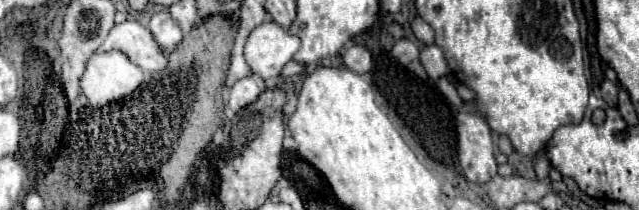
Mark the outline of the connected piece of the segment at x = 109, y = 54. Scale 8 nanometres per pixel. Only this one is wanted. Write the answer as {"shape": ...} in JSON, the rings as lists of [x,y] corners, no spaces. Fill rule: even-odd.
{"shape":[[[105,51],[89,57],[81,77],[81,91],[93,107],[123,99],[143,83],[143,71],[121,51]]]}

